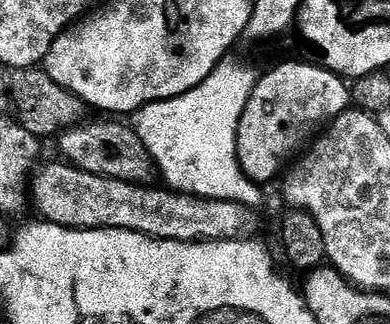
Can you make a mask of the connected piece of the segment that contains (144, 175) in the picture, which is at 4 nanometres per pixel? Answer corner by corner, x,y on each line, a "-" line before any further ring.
86,121
61,132
60,158
81,171
95,173
99,177
111,177
119,181
138,183
141,186
152,186
157,179
156,163
153,162
143,141
128,122
113,122
117,123

